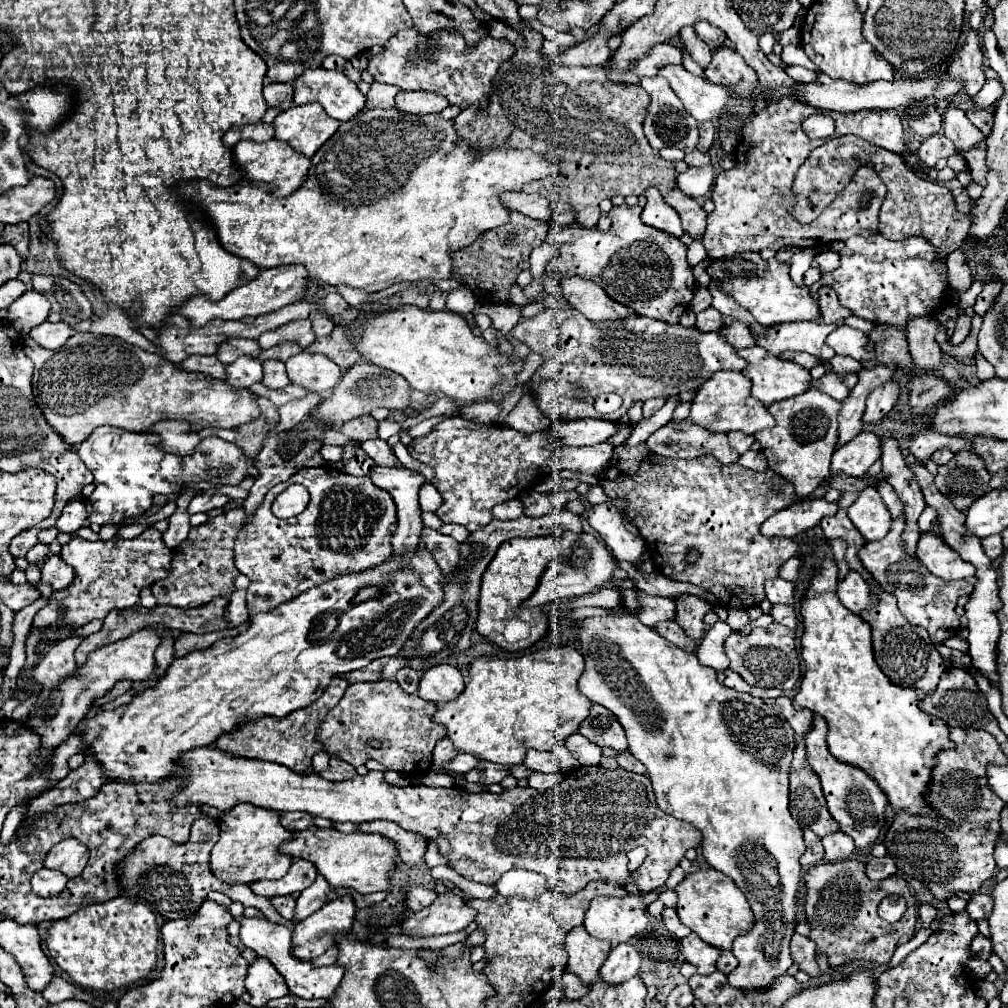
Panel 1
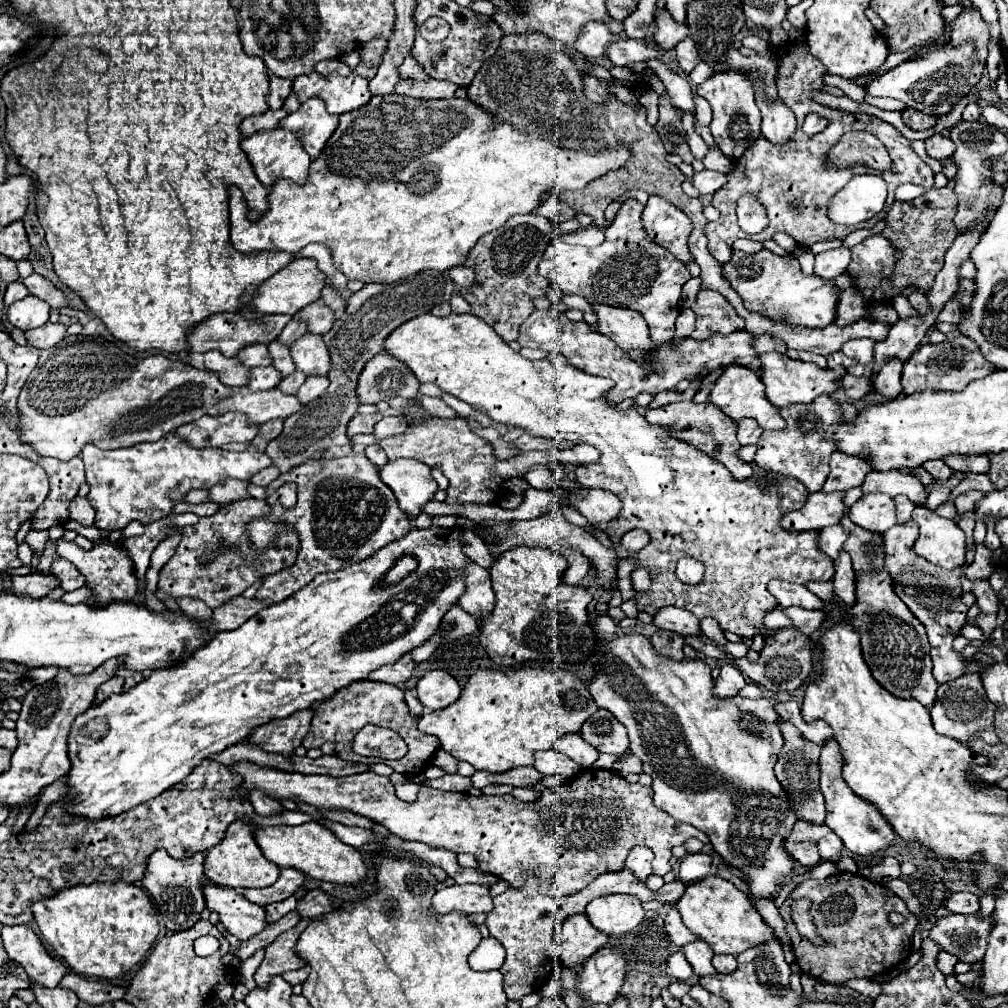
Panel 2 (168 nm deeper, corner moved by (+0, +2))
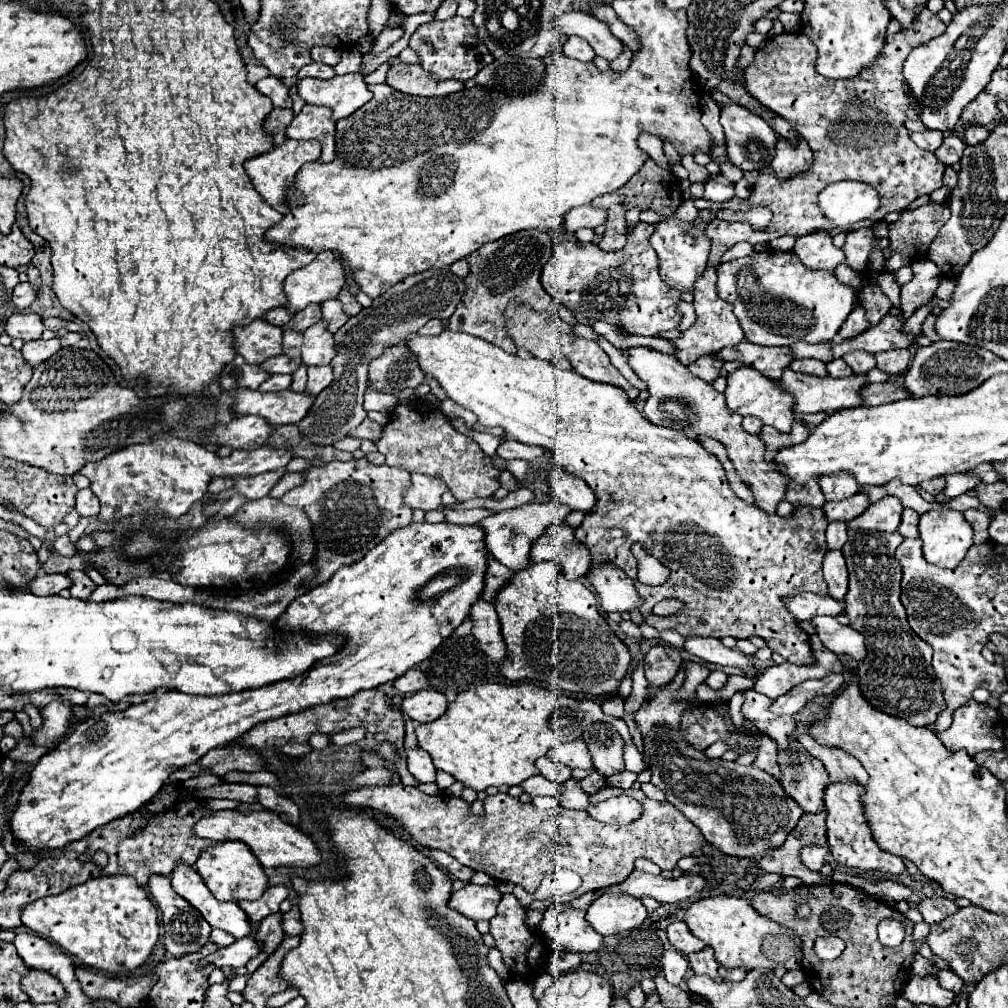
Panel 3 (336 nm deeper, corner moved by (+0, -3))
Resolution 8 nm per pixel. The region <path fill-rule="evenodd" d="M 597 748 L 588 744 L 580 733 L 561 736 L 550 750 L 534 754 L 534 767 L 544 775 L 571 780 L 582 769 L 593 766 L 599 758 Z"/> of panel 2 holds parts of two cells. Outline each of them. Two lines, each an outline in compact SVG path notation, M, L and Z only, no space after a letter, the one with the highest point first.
M580 733L561 736L554 744L554 748L565 755L565 757L573 760L573 763L577 763L582 769L592 767L600 754L597 748L588 744L587 741L580 736Z
M556 748L550 750L538 751L534 754L535 763L534 767L544 775L563 777L566 780L571 780L576 774L582 771L577 763L573 763L573 760L565 757L561 752L558 752Z

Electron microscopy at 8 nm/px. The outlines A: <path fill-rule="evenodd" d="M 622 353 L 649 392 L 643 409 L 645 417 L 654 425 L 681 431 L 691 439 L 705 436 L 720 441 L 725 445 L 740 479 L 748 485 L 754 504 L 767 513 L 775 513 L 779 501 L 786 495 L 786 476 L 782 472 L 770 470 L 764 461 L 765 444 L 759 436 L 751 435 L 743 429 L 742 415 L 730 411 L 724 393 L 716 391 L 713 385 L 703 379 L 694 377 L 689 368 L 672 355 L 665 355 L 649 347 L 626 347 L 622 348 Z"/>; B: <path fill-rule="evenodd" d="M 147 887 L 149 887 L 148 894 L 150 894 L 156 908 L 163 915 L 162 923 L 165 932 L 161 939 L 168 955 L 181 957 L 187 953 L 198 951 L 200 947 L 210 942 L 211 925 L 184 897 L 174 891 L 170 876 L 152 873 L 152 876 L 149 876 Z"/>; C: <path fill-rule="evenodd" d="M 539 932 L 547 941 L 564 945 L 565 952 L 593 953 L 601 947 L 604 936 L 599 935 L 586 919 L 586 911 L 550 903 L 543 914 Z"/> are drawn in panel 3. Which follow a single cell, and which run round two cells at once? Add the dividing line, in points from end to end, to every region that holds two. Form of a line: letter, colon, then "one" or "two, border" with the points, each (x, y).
A: one
B: one
C: one

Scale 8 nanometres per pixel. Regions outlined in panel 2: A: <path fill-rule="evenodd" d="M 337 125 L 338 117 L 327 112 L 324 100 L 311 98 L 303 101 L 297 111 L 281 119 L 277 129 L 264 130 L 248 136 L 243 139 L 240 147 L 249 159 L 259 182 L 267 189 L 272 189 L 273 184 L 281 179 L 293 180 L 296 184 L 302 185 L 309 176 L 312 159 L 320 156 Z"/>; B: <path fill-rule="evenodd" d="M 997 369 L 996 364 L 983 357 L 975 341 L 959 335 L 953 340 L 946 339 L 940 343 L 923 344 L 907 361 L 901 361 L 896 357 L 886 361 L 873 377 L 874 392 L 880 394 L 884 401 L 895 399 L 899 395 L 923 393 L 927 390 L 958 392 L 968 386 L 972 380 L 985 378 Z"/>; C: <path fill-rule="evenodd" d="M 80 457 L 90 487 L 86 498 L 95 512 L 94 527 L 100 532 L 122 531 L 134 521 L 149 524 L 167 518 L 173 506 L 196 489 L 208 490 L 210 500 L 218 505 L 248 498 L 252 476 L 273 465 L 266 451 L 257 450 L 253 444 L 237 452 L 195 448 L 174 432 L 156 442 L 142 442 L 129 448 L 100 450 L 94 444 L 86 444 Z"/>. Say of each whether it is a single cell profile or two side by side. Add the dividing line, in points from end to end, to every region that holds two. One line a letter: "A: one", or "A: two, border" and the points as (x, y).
A: two, border (279, 127), (285, 127), (294, 131), (311, 159)
B: two, border (904, 361), (900, 379), (902, 394)
C: two, border (249, 480), (228, 477), (213, 485), (209, 490)

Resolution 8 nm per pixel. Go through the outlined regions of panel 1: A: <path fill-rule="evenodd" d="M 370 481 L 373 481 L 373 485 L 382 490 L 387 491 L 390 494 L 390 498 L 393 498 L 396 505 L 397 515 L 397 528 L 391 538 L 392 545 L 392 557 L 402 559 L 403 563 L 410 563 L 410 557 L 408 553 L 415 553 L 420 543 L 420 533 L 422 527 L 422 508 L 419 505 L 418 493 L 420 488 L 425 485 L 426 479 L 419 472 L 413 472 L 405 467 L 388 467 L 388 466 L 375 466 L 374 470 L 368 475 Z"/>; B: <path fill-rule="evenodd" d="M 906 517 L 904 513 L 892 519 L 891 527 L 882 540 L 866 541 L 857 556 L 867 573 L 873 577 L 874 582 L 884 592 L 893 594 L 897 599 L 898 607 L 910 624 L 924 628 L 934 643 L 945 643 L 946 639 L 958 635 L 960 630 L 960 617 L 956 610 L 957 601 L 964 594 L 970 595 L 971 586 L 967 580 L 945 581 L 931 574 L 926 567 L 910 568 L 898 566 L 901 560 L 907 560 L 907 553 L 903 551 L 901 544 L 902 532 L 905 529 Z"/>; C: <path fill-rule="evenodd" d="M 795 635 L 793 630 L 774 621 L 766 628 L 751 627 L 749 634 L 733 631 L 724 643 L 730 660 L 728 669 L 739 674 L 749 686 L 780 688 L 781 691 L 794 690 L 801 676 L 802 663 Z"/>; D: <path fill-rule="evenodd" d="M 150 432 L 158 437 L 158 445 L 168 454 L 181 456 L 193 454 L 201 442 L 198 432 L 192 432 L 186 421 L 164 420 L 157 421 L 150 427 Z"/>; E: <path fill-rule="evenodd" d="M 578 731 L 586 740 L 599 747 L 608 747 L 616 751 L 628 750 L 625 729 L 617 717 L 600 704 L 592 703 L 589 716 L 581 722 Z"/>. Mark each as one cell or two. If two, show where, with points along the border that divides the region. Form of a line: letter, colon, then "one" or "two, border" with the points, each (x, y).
A: one
B: one
C: one
D: one
E: one

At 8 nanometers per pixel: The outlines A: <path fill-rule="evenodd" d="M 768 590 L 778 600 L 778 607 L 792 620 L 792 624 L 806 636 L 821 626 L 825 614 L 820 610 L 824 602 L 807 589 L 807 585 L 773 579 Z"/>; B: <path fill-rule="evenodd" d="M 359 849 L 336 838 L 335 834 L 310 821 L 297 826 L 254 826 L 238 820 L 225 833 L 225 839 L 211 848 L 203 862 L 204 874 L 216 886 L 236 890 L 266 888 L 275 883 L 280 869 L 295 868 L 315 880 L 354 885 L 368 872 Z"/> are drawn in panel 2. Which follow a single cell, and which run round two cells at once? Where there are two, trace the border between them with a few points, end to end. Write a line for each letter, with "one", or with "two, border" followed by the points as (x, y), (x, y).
A: two, border (782, 609), (796, 605), (819, 610)
B: two, border (255, 826), (252, 835), (260, 852), (280, 868)

